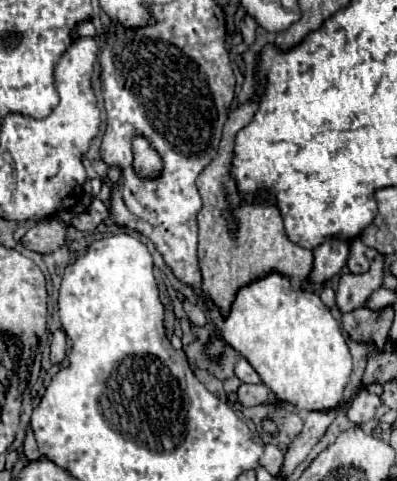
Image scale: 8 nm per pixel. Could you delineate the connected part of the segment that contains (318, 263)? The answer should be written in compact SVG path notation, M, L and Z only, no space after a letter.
M341 236L325 238L325 242L313 250L315 264L313 264L309 280L311 282L325 282L331 276L339 274L341 268L347 264L349 246L351 246L351 242Z

